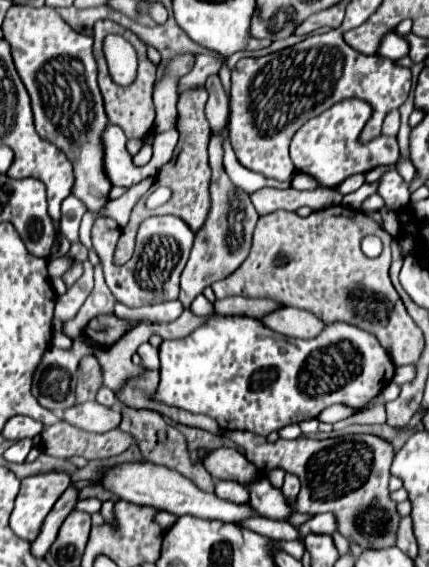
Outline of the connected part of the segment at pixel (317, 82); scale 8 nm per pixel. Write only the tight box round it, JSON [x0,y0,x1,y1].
[230,28,412,182]

